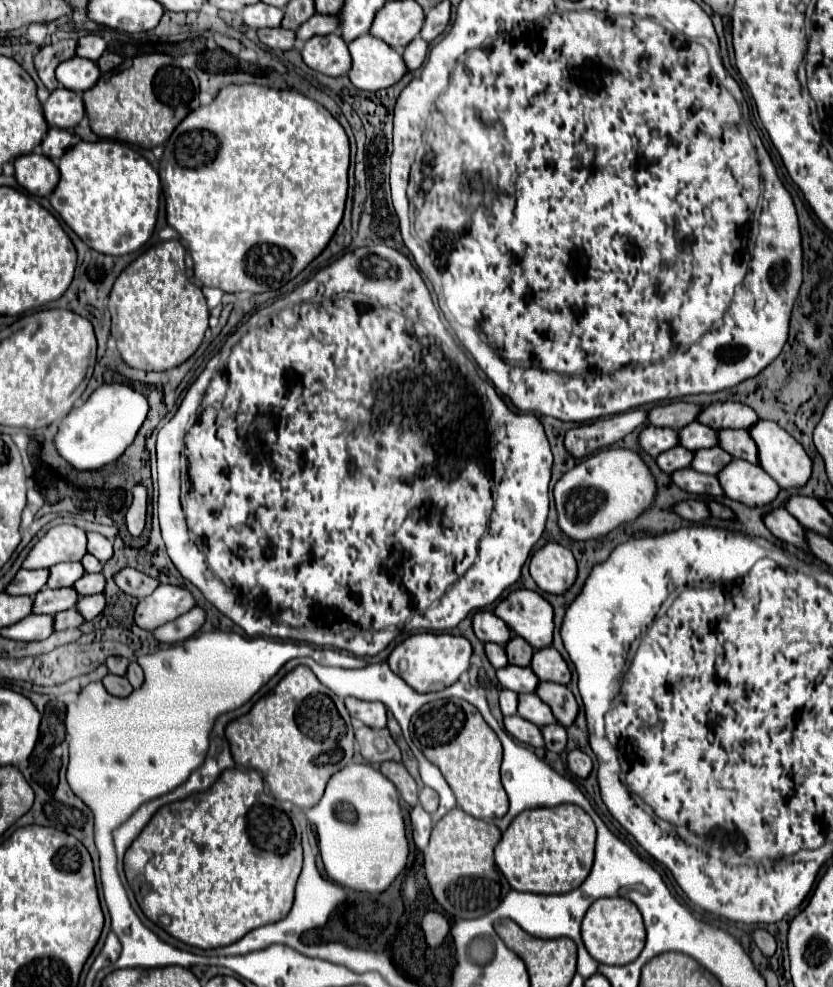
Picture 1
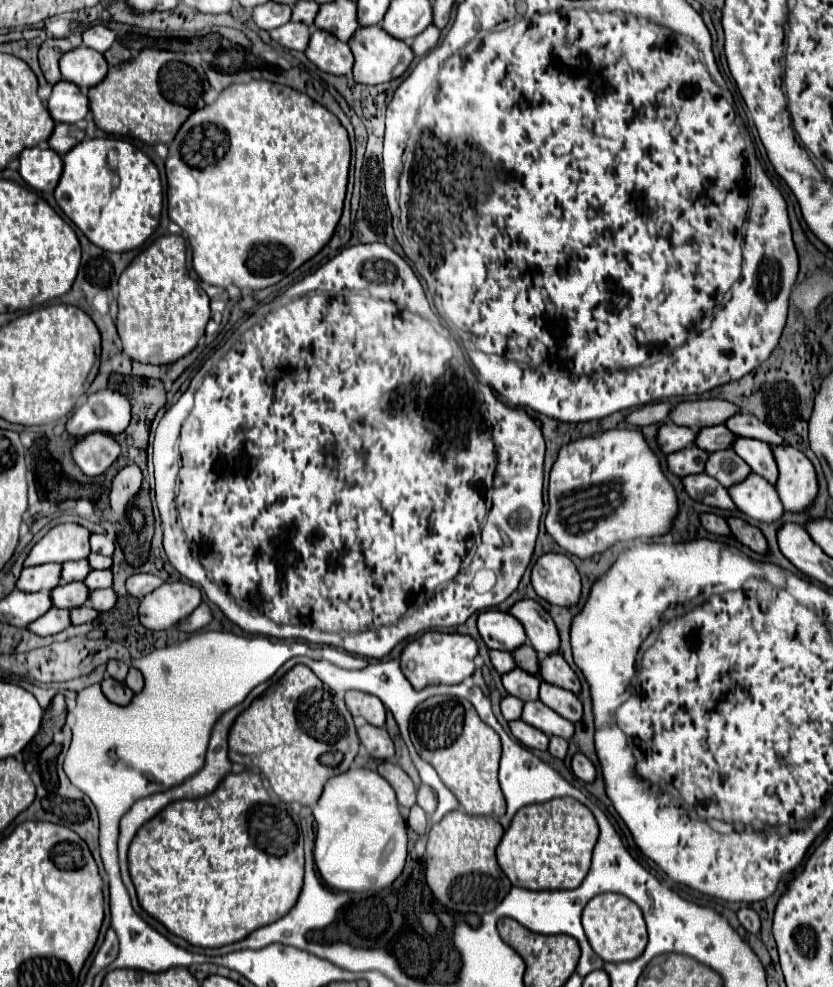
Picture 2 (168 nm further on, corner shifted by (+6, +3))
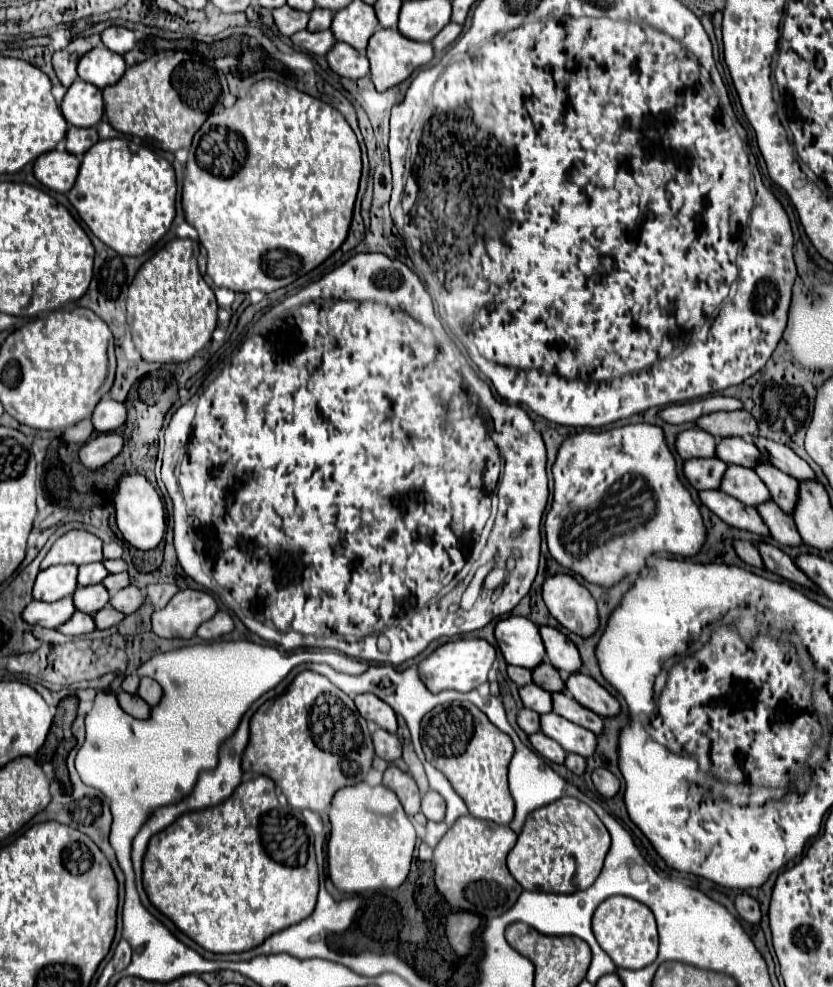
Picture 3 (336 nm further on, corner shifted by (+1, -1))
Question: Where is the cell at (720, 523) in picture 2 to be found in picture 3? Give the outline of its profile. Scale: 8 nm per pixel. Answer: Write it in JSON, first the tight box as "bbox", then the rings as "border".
{"bbox":[735,540,765,568],"border":[[[737,540],[735,542],[735,548],[737,548],[737,554],[741,556],[741,560],[749,566],[755,566],[755,568],[765,568],[763,560],[761,560],[761,554],[759,550],[751,544],[751,542],[743,542],[743,540]]]}

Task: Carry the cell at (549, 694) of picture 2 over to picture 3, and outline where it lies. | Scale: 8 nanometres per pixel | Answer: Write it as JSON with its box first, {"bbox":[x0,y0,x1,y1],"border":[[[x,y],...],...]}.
{"bbox":[553,692,605,734],"border":[[[565,692],[553,694],[553,710],[555,710],[559,716],[567,718],[569,722],[579,724],[579,726],[583,726],[583,728],[587,728],[587,730],[591,730],[591,732],[595,732],[595,734],[601,734],[601,732],[603,732],[603,726],[605,726],[603,718],[597,716],[595,712],[591,712],[589,708],[581,706],[575,698],[571,698],[571,696],[565,694]]]}

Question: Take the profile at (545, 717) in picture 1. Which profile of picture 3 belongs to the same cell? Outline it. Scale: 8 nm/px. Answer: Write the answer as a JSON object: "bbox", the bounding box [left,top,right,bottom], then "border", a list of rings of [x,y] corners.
{"bbox":[541,712,597,758],"border":[[[555,712],[541,716],[541,732],[559,742],[567,752],[581,754],[583,758],[593,756],[597,748],[597,736],[591,730],[585,730],[577,724],[571,724],[569,720],[561,718]]]}

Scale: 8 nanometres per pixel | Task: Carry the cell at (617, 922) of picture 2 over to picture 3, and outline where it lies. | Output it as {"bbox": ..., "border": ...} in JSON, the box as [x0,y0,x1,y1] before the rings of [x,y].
{"bbox":[593,896,659,970],"border":[[[611,896],[599,904],[593,916],[593,934],[599,946],[611,956],[615,966],[627,970],[639,970],[649,966],[657,958],[659,936],[653,912],[639,900],[627,896]]]}

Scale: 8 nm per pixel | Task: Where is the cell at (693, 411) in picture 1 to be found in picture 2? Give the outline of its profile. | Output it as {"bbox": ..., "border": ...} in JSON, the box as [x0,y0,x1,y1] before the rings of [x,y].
{"bbox":[668,400,738,430],"border":[[[696,400],[696,402],[680,402],[670,410],[668,420],[680,426],[688,426],[692,430],[724,424],[730,416],[738,412],[738,406],[726,400]]]}

